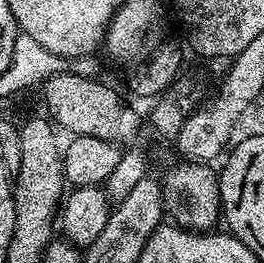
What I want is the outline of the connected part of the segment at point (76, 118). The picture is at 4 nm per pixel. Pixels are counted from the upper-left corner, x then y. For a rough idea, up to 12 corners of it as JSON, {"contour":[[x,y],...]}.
{"contour":[[97,78],[44,82],[48,117],[70,135],[126,144],[141,118]]}

